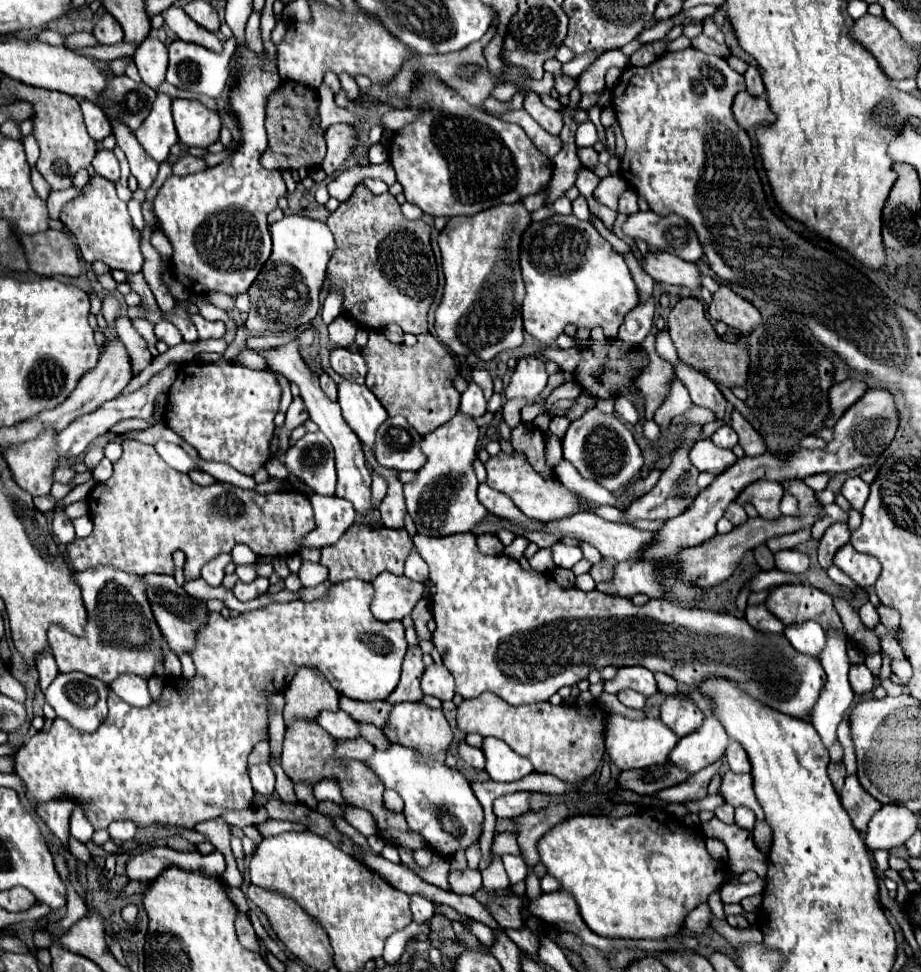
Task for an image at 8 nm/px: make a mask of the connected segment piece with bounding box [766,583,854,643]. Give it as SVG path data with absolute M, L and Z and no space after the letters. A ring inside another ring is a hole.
M802 583L780 585L770 589L766 605L784 625L802 625L812 619L820 623L824 631L840 631L848 643L854 643L844 631L840 615L832 605L832 597L816 587Z

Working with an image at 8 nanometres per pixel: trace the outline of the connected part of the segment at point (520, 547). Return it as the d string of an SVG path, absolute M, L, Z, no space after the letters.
M516 537L509 546L505 547L504 554L508 557L519 560L523 556L524 550L529 542L530 541L524 537Z

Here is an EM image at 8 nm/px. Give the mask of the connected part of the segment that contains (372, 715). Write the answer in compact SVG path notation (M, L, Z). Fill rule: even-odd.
M340 697L340 709L344 709L352 719L374 723L376 727L384 725L384 717L390 713L392 705L386 701L356 701L350 697Z

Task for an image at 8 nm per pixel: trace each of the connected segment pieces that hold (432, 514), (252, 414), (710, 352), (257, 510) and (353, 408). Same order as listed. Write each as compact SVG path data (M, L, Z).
M460 411L448 423L422 437L420 447L422 453L426 453L428 461L424 469L418 471L418 477L412 483L404 485L406 507L418 531L424 529L424 533L432 535L464 533L470 531L472 525L476 525L476 521L482 521L486 517L488 511L476 497L478 479L472 467L478 457L476 443L478 443L478 425L474 423L472 417Z
M228 361L216 363L184 363L178 367L178 377L168 393L166 425L190 443L204 461L216 461L232 465L236 471L254 475L272 457L270 441L274 437L274 415L278 413L282 387L278 377L270 369L248 369Z
M694 297L680 299L672 307L672 311L668 315L668 333L678 349L678 357L682 361L686 361L688 365L706 373L706 377L710 377L714 383L720 383L728 389L746 385L748 367L750 367L748 347L742 343L730 343L730 341L724 341L722 337L718 337L712 323L706 319L704 303L700 299L694 299Z
M138 439L124 441L124 453L114 463L112 477L104 483L96 483L88 495L88 509L94 521L94 531L66 547L66 561L72 571L84 571L92 565L116 565L138 575L172 573L172 553L180 549L186 553L186 579L198 579L202 567L210 559L230 553L238 543L248 545L258 557L288 555L288 549L296 545L304 531L312 531L316 527L312 503L300 491L260 495L256 491L246 491L228 483L200 487L194 485L188 475L172 469L152 445L140 443Z
M342 379L342 383L338 385L338 403L350 429L362 443L366 443L374 451L376 431L388 419L382 403L366 385L358 385L348 379Z

